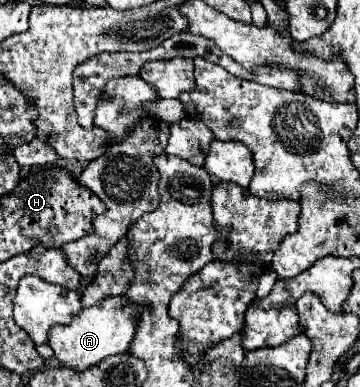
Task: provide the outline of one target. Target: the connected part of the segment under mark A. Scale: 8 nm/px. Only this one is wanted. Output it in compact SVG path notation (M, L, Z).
M111 296L103 302L83 308L67 326L55 326L49 334L49 346L53 348L59 362L73 370L87 370L99 364L103 358L113 354L129 354L131 338L135 336L135 322L141 304L127 300L125 296Z

